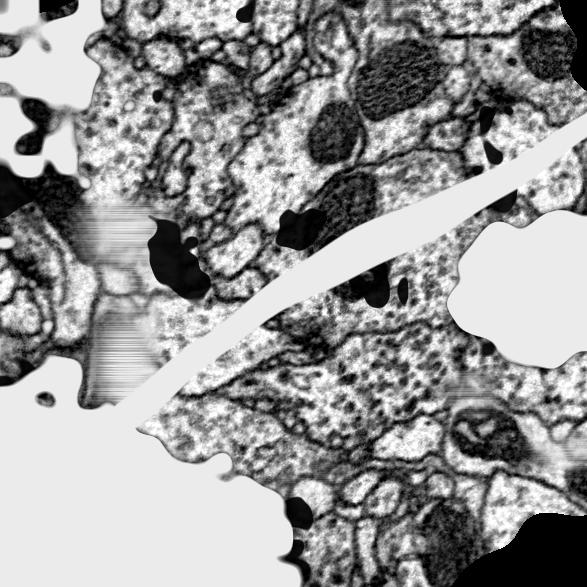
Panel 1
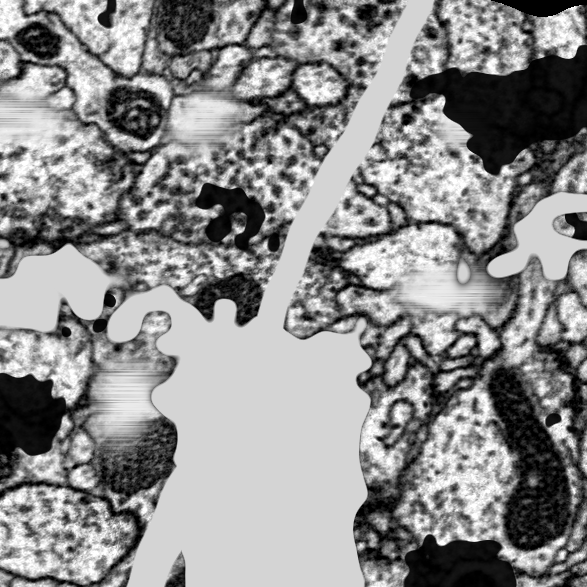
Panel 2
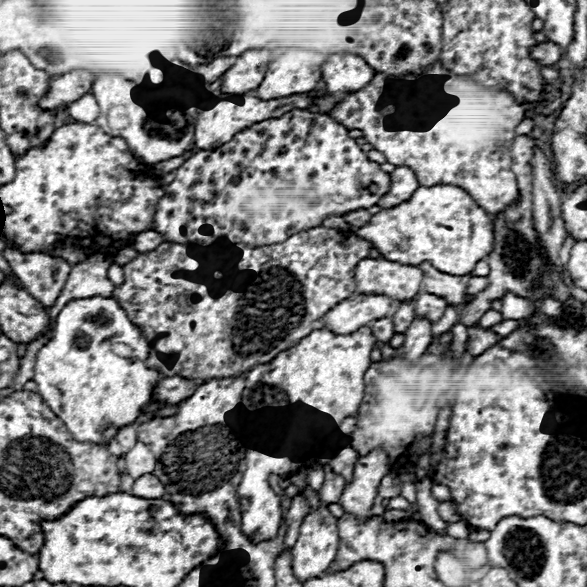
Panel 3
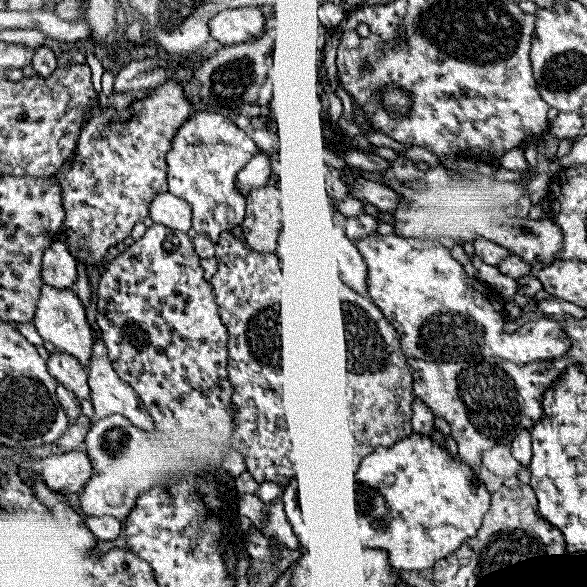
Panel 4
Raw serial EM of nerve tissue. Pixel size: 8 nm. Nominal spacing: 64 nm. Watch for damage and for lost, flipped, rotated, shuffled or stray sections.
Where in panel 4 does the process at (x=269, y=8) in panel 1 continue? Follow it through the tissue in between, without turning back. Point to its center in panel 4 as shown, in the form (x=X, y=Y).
(x=579, y=282)

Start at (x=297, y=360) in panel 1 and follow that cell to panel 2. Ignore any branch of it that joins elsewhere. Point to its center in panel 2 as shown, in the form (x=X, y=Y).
(x=339, y=244)

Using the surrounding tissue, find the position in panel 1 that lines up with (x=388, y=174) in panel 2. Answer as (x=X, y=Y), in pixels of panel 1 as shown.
(x=253, y=433)

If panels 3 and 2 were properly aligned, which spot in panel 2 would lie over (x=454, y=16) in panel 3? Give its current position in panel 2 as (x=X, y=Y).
(x=464, y=56)

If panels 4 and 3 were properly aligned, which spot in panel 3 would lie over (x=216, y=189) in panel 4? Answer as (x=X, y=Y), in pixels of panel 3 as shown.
(x=421, y=237)

